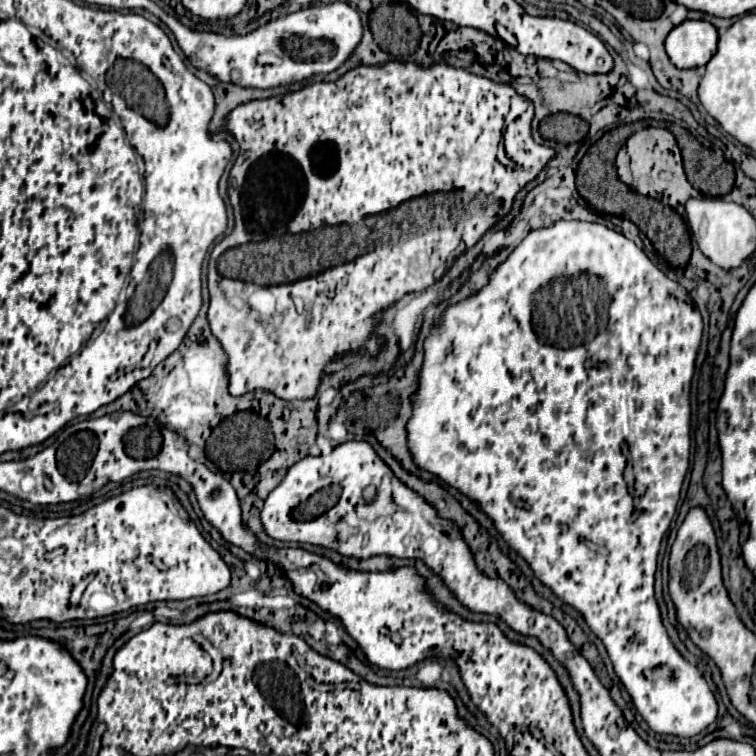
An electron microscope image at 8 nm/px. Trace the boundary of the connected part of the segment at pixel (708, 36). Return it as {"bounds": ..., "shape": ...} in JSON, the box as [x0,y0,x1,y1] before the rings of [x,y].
{"bounds":[666,21,718,69],"shape":[[[684,21],[666,39],[666,53],[678,69],[706,65],[718,47],[718,31],[708,21]]]}

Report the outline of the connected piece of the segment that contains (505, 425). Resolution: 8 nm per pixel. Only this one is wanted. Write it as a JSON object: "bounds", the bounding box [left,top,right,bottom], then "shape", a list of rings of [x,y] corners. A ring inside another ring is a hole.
{"bounds":[406,219,718,737],"shape":[[[558,219],[550,227],[540,227],[530,231],[524,241],[508,255],[508,259],[492,271],[488,277],[488,283],[474,295],[448,305],[438,325],[434,325],[424,339],[424,361],[422,369],[418,373],[418,389],[408,397],[412,413],[406,423],[406,443],[410,449],[410,455],[414,463],[450,487],[458,489],[462,495],[472,499],[482,513],[492,519],[494,529],[498,535],[502,535],[508,543],[508,547],[520,555],[532,573],[540,579],[542,585],[546,585],[558,599],[562,599],[566,605],[576,609],[586,625],[592,629],[592,633],[604,643],[608,657],[614,665],[614,673],[624,683],[626,691],[632,697],[632,703],[636,711],[642,715],[642,719],[648,723],[648,727],[654,733],[660,735],[676,735],[676,737],[694,737],[702,733],[718,713],[716,697],[710,691],[706,679],[702,673],[690,665],[670,643],[668,633],[662,625],[660,609],[654,599],[654,584],[656,573],[656,559],[660,551],[662,537],[666,535],[672,517],[676,513],[676,505],[680,499],[680,487],[684,481],[684,475],[688,471],[688,457],[690,457],[690,381],[694,375],[694,359],[702,341],[702,317],[698,309],[690,301],[678,301],[668,291],[680,289],[678,283],[670,281],[646,255],[644,251],[630,239],[626,239],[622,233],[608,229],[602,223],[588,223],[588,221],[564,221]],[[572,273],[596,273],[604,285],[608,285],[612,303],[610,303],[610,321],[604,333],[598,333],[596,339],[592,339],[586,345],[562,349],[553,345],[542,345],[538,341],[538,335],[532,327],[532,297],[540,285],[546,285],[548,281],[556,279],[558,275],[572,275]],[[632,461],[634,471],[634,499],[628,493],[628,485],[624,481],[624,467]]]}

